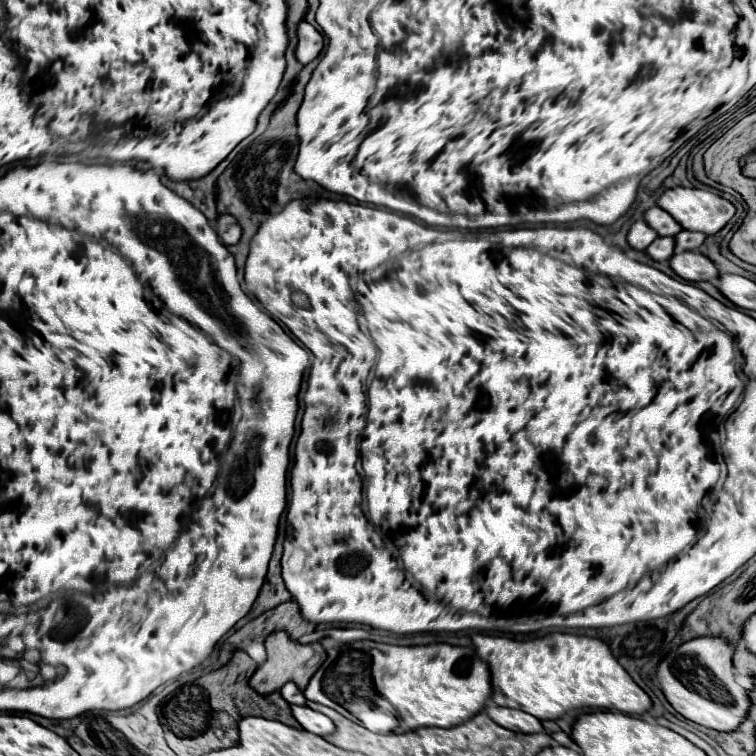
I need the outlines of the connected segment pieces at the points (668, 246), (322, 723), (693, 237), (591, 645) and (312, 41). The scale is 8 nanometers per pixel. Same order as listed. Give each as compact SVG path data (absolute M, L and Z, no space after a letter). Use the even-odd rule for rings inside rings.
M658 236L648 248L646 248L646 254L652 258L652 260L670 260L672 254L674 254L674 238L662 238Z
M292 706L292 714L302 724L302 728L312 734L318 734L318 736L334 734L334 722L328 716L316 712L308 706Z
M682 230L680 234L676 234L676 252L682 252L682 250L696 250L696 248L702 246L704 240L706 240L706 234L702 234L702 232Z
M554 632L536 640L514 640L506 636L484 636L472 634L478 656L490 666L494 694L492 700L498 706L514 708L536 716L538 720L558 720L572 708L594 708L594 710L618 710L622 714L644 714L652 708L650 696L630 678L630 674L618 664L610 648L596 638Z
M304 20L302 26L298 26L298 48L296 48L296 58L302 62L302 64L308 64L312 62L320 50L324 48L324 38L322 34Z

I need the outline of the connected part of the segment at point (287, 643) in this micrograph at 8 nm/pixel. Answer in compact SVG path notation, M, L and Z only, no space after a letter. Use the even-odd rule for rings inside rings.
M274 632L266 638L266 650L268 650L268 660L254 672L254 676L250 678L250 686L258 692L258 694L272 694L276 690L280 690L286 682L296 682L298 688L306 688L306 684L310 682L310 678L316 674L316 670L322 666L322 662L326 660L326 650L314 642L314 644L298 644L294 640L288 638L286 632Z

